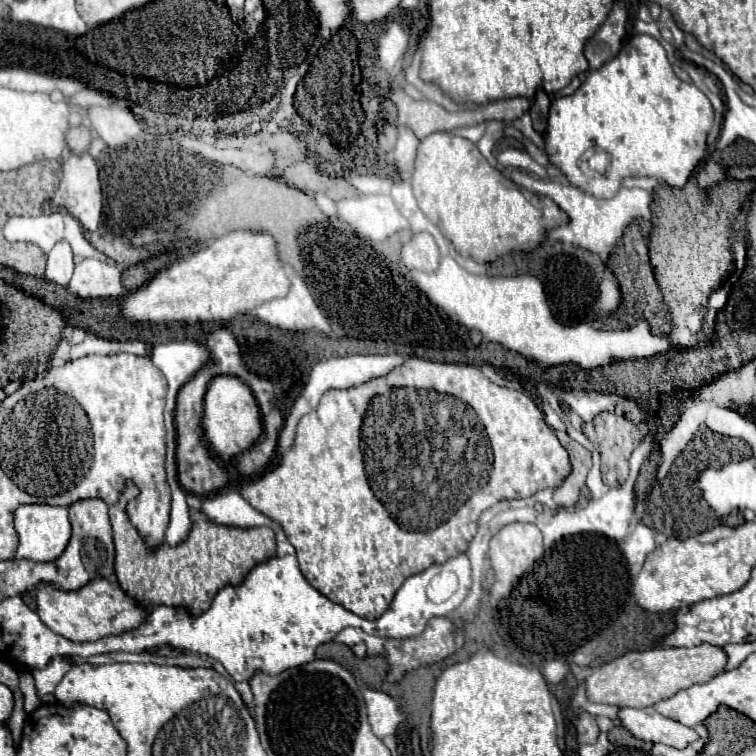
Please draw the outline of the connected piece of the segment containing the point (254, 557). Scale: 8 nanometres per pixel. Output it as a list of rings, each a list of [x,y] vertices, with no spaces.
[[[190,495],[188,505],[192,517],[192,529],[188,537],[174,547],[160,543],[154,545],[154,549],[130,523],[126,503],[118,501],[110,505],[110,523],[116,545],[116,577],[120,587],[144,607],[184,605],[194,615],[204,613],[224,585],[242,583],[254,565],[276,555],[276,539],[270,527],[242,529],[232,525],[216,525],[202,513],[202,497],[198,495]]]

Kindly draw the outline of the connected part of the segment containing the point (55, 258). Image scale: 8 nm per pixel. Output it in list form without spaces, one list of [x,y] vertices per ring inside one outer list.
[[[58,241],[54,249],[48,253],[48,267],[46,267],[46,279],[58,285],[68,285],[74,273],[74,253],[68,241]]]

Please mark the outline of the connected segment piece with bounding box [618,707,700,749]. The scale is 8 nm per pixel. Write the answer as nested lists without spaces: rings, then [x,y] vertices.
[[[654,707],[620,709],[618,717],[622,721],[622,727],[626,727],[634,737],[642,741],[664,743],[676,749],[686,749],[688,745],[700,739],[700,735],[694,729],[656,713]]]

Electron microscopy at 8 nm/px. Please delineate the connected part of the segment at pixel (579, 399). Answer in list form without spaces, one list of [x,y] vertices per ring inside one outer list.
[[[564,393],[560,397],[584,421],[592,421],[602,411],[614,411],[614,395],[600,393]]]

